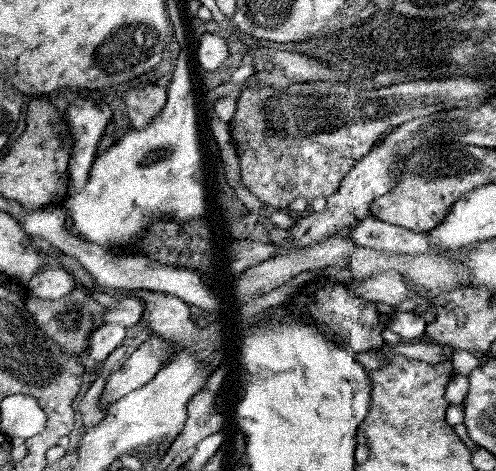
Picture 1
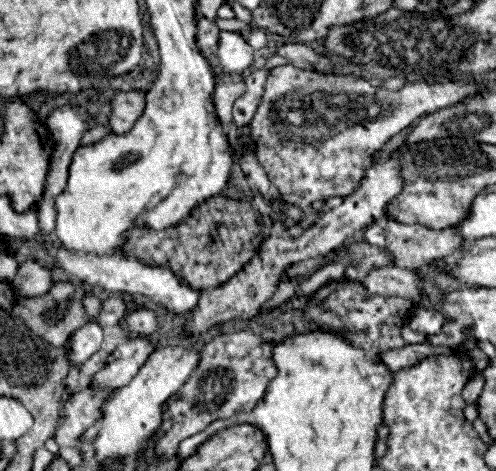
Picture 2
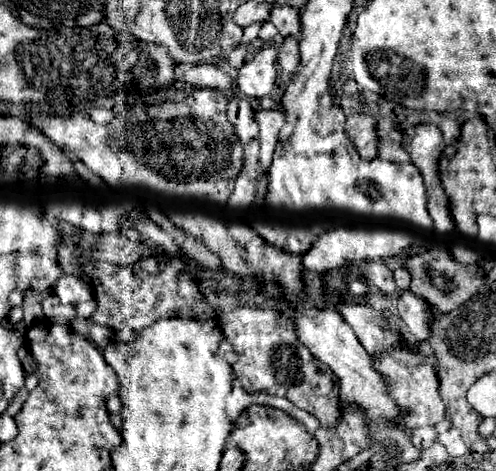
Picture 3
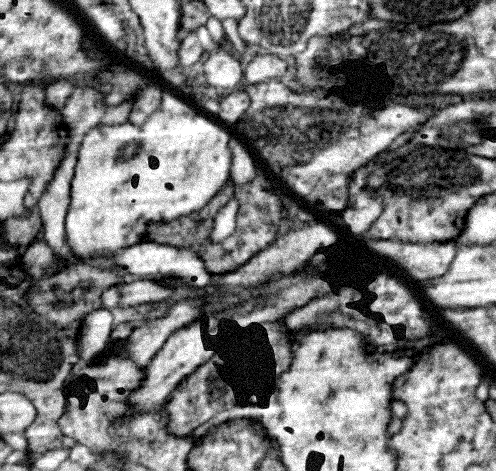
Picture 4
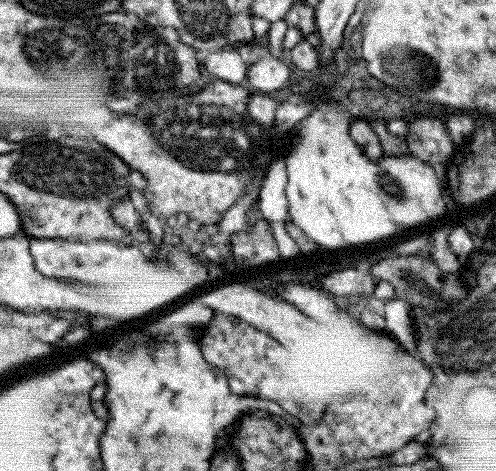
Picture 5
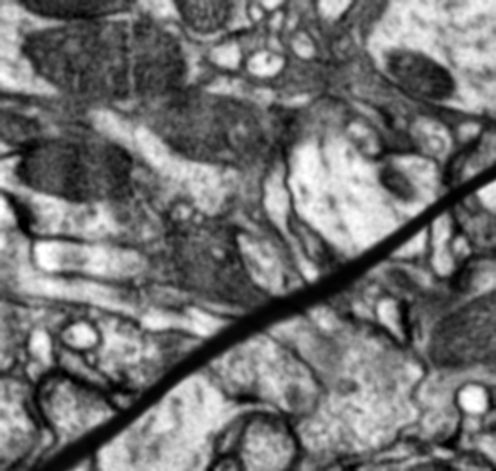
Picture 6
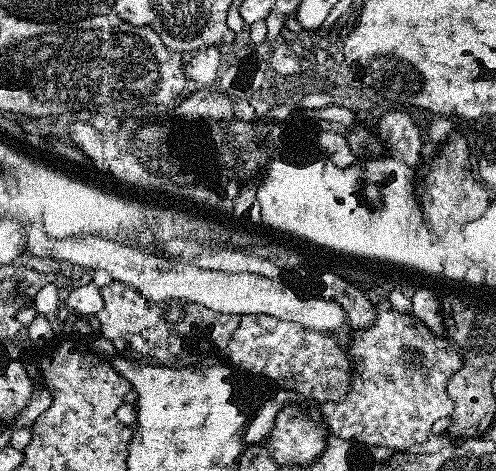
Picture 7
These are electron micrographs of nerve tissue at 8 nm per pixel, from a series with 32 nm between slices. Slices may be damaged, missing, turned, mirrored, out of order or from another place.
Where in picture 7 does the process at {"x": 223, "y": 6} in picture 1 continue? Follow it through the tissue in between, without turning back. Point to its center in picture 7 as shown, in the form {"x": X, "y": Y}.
{"x": 255, "y": 8}

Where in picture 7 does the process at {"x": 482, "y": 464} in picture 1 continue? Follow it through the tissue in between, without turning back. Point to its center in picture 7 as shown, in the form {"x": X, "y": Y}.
{"x": 21, "y": 438}

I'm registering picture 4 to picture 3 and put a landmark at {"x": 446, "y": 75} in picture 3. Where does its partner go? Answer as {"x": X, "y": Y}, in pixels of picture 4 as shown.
{"x": 64, "y": 36}

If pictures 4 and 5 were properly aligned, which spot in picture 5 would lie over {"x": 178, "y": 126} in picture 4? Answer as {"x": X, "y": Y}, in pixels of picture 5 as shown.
{"x": 335, "y": 156}

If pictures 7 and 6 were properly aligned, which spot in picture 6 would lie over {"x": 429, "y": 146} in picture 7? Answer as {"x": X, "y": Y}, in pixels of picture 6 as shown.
{"x": 460, "y": 144}

